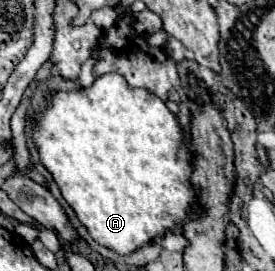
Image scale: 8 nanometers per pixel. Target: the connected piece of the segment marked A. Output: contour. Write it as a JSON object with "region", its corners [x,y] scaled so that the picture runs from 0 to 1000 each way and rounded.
{"region":[[[385,269],[320,328],[196,343],[182,380],[182,402],[138,424],[124,528],[145,557],[145,594],[189,638],[225,727],[276,779],[342,889],[436,941],[465,941],[560,875],[633,852],[647,823],[684,808],[684,771],[727,771],[720,705],[691,675],[698,579],[669,535],[669,491],[640,424],[589,365],[531,328],[473,328],[429,269]]]}

